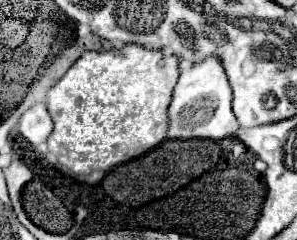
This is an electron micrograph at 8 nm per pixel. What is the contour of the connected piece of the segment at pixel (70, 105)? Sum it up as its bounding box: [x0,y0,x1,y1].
[46,45,178,185]

